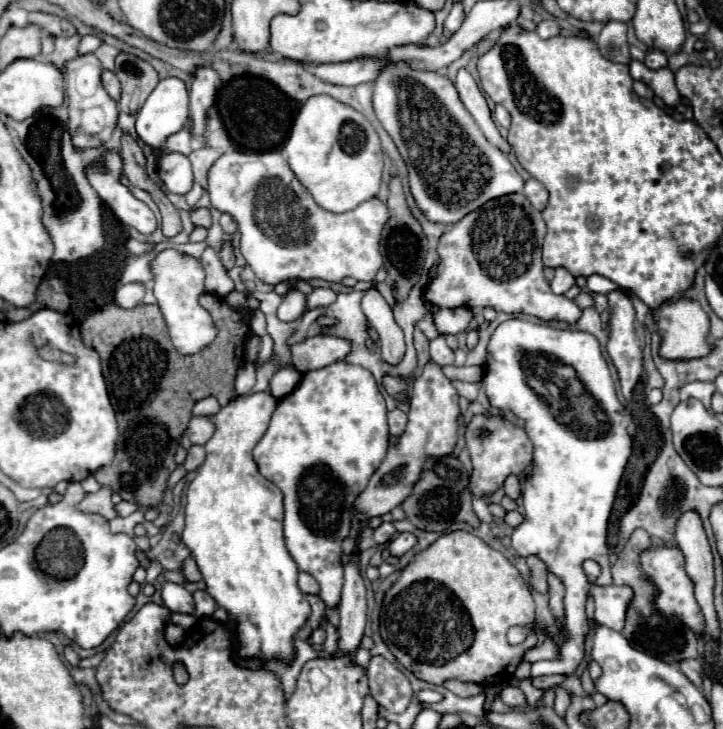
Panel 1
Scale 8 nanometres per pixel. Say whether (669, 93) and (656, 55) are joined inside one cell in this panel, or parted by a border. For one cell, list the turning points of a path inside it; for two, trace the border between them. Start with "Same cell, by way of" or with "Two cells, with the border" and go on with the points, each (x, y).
Two cells, with the border (642, 62), (645, 64), (645, 67), (651, 68), (652, 70), (657, 70), (666, 67)

